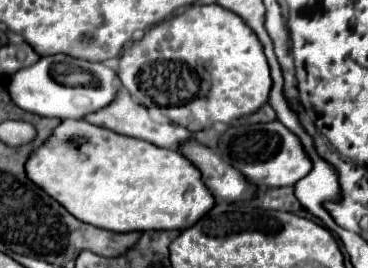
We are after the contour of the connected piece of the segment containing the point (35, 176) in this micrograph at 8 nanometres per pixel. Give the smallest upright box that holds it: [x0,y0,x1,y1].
[25,120,215,232]

